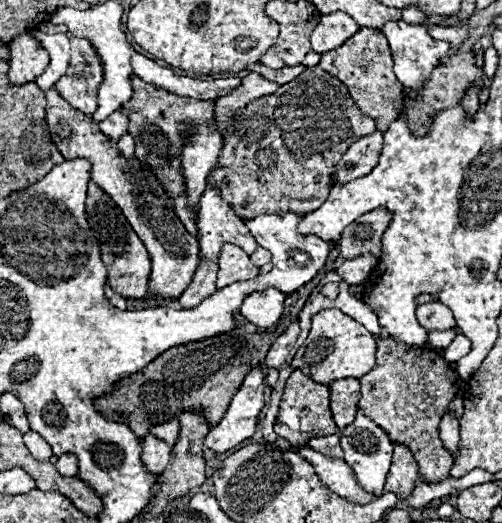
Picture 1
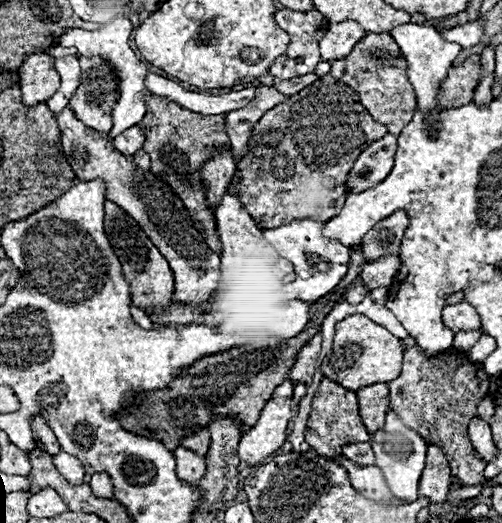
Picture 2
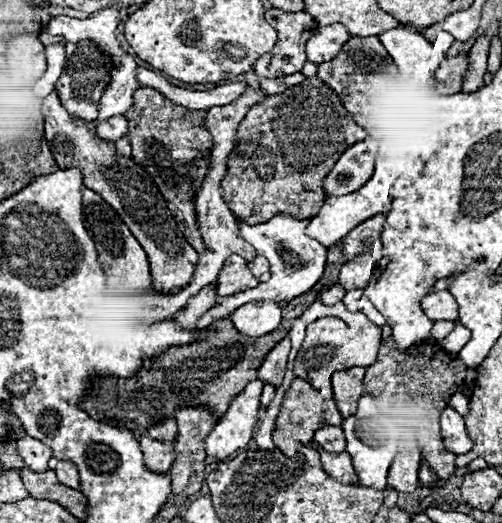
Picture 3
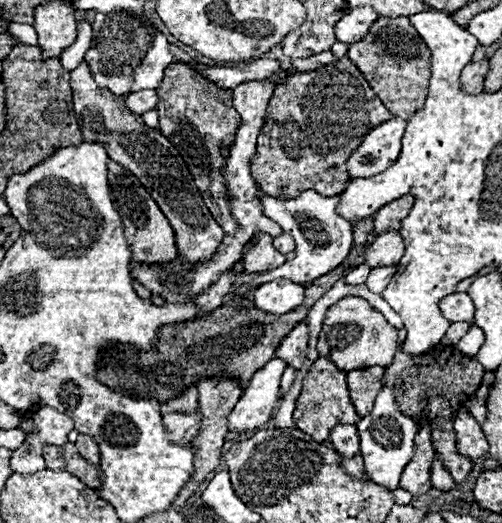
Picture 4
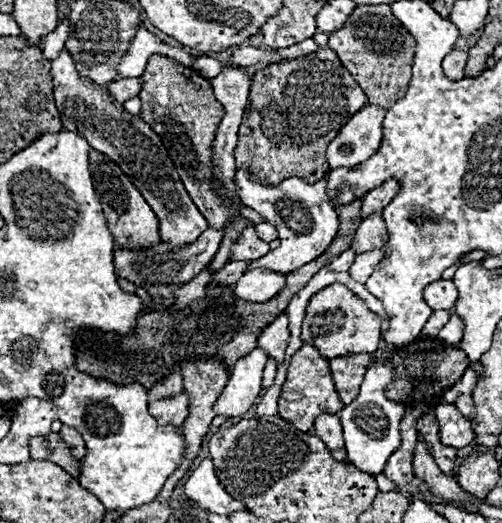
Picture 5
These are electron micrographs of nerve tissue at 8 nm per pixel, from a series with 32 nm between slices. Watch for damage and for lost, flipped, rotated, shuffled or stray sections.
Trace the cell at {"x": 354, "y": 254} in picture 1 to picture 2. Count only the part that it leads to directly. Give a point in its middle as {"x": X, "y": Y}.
{"x": 384, "y": 239}

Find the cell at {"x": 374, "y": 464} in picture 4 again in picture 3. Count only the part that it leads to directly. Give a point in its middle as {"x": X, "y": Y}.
{"x": 372, "y": 439}

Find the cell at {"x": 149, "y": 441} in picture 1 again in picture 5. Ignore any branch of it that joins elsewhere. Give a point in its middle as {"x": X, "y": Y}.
{"x": 166, "y": 412}

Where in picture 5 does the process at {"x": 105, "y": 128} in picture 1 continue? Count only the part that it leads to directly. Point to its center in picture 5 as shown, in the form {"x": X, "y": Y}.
{"x": 121, "y": 91}

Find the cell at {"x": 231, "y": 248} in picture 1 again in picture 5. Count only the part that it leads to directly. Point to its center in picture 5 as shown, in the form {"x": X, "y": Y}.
{"x": 248, "y": 248}

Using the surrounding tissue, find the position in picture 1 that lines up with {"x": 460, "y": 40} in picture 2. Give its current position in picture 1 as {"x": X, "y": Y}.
{"x": 451, "y": 39}

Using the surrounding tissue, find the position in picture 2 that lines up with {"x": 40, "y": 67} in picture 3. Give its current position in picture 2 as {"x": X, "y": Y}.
{"x": 54, "y": 81}

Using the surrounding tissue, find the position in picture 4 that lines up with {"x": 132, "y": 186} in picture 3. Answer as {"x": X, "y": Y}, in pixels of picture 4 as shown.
{"x": 159, "y": 162}

